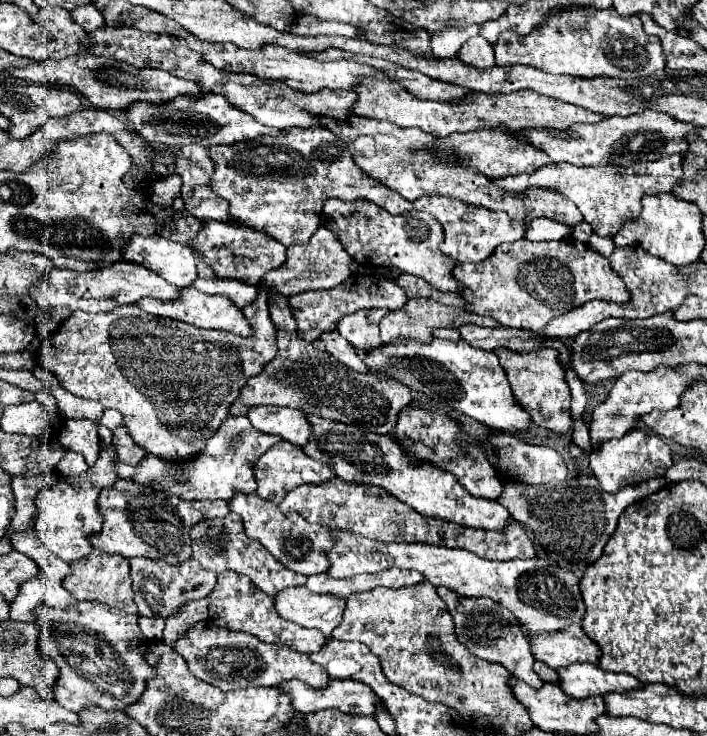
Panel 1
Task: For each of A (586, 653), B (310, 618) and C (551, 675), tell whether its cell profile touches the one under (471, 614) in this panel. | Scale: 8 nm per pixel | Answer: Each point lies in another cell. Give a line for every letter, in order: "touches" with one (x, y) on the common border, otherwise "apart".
A: touches (530, 647)
B: apart
C: touches (536, 672)

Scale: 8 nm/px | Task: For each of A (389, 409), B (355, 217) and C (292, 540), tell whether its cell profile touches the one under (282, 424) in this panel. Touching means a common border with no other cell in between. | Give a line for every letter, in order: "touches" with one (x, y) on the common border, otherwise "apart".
A: touches (276, 406)
B: apart
C: apart

